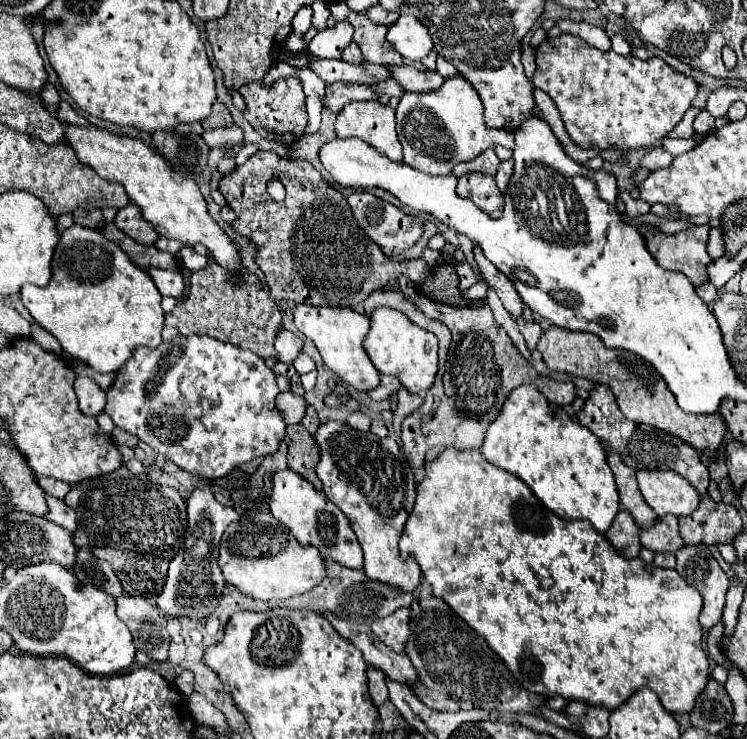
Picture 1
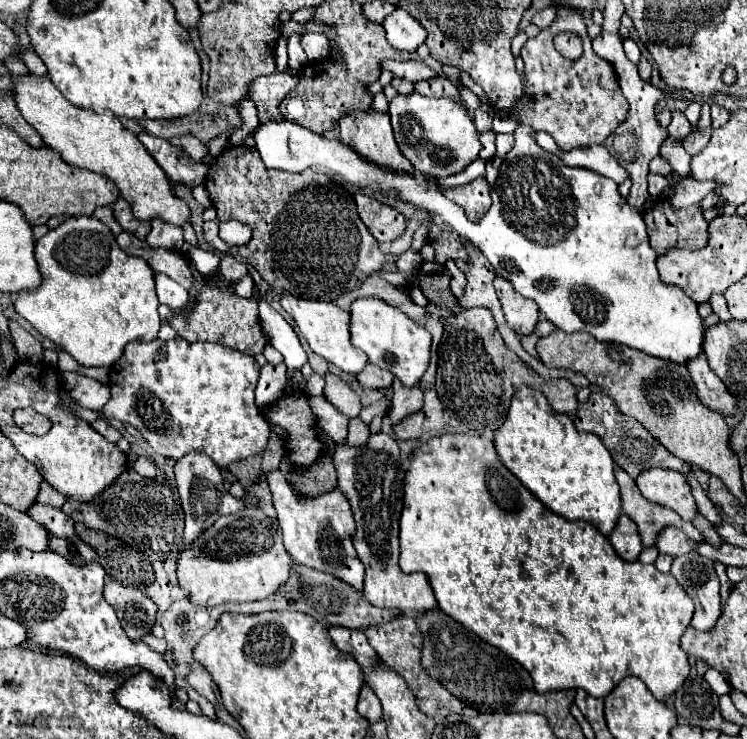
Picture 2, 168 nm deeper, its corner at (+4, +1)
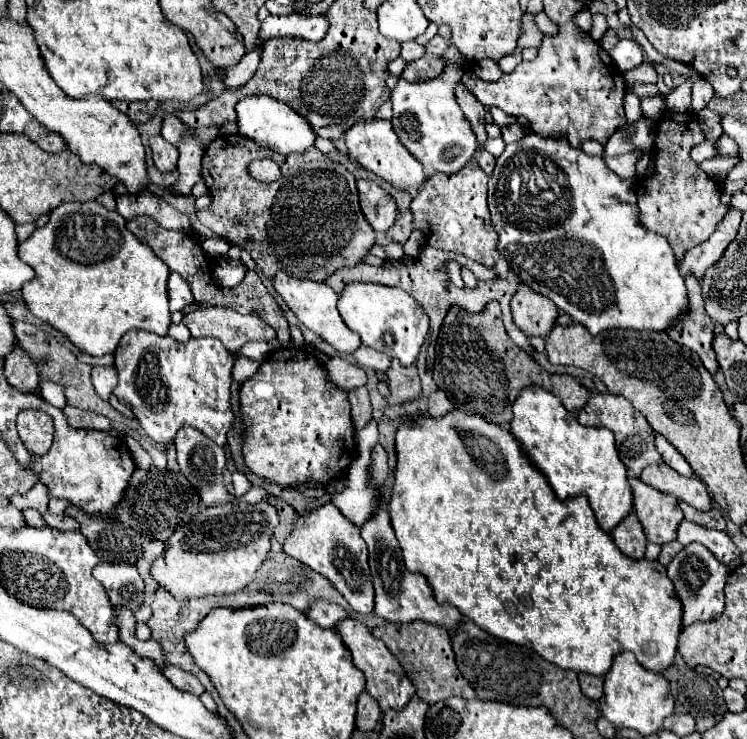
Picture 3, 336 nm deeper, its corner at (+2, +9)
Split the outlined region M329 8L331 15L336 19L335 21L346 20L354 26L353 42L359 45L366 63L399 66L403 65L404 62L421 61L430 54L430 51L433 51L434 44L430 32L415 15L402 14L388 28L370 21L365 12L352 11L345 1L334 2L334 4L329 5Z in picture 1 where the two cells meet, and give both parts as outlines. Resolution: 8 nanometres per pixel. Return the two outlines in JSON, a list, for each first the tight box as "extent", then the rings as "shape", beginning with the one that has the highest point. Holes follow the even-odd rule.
[{"extent":[329,1,404,66],"shape":[[[345,1],[329,5],[335,21],[349,21],[354,26],[353,42],[359,45],[366,63],[399,66],[404,64],[400,53],[395,51],[387,39],[388,27],[377,25],[368,19],[365,12],[349,9]]]},{"extent":[387,14,433,62],"shape":[[[402,14],[390,28],[387,39],[405,62],[421,61],[433,51],[430,32],[415,15]]]}]

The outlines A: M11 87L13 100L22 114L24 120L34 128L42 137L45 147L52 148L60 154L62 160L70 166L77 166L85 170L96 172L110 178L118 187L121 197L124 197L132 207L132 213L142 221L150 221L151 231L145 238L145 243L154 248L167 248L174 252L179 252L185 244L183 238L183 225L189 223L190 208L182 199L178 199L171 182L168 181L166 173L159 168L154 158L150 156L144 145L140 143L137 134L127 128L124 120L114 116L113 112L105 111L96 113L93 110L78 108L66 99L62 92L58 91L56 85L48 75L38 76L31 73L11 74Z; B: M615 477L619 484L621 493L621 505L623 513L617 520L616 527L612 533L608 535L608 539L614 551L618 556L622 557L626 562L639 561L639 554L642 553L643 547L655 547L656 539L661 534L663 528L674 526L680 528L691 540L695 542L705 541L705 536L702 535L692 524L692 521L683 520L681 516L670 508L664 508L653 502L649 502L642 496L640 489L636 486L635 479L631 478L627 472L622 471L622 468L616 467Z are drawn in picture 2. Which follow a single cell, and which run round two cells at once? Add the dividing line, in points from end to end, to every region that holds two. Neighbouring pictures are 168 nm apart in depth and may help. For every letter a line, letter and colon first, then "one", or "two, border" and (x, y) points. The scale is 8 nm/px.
A: two, border (150, 221), (157, 216), (182, 227)
B: two, border (623, 513), (637, 527), (637, 532), (643, 546)

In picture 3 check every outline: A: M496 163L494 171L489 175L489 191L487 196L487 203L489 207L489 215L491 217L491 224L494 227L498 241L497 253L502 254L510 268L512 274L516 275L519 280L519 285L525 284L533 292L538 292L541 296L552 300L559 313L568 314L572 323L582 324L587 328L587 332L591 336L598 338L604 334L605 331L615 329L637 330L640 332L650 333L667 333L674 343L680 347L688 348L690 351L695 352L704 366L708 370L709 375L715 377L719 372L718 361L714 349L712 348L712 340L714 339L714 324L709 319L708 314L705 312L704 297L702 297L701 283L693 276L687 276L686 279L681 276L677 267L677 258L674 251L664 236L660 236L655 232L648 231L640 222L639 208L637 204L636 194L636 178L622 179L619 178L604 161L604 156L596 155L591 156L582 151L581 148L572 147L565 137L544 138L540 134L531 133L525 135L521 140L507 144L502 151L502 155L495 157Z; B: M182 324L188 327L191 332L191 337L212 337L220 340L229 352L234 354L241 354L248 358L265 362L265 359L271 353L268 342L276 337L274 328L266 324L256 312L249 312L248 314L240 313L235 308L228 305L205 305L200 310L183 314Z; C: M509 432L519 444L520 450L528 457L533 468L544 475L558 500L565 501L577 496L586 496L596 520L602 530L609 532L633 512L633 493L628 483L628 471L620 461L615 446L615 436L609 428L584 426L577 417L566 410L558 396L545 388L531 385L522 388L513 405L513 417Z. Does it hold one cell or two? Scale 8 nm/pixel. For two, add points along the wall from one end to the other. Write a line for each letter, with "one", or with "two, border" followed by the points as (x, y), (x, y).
A: two, border (685, 279), (684, 283), (688, 296), (687, 314), (678, 319), (667, 332)
B: two, border (267, 342), (265, 340), (250, 341), (239, 350), (239, 353)
C: one

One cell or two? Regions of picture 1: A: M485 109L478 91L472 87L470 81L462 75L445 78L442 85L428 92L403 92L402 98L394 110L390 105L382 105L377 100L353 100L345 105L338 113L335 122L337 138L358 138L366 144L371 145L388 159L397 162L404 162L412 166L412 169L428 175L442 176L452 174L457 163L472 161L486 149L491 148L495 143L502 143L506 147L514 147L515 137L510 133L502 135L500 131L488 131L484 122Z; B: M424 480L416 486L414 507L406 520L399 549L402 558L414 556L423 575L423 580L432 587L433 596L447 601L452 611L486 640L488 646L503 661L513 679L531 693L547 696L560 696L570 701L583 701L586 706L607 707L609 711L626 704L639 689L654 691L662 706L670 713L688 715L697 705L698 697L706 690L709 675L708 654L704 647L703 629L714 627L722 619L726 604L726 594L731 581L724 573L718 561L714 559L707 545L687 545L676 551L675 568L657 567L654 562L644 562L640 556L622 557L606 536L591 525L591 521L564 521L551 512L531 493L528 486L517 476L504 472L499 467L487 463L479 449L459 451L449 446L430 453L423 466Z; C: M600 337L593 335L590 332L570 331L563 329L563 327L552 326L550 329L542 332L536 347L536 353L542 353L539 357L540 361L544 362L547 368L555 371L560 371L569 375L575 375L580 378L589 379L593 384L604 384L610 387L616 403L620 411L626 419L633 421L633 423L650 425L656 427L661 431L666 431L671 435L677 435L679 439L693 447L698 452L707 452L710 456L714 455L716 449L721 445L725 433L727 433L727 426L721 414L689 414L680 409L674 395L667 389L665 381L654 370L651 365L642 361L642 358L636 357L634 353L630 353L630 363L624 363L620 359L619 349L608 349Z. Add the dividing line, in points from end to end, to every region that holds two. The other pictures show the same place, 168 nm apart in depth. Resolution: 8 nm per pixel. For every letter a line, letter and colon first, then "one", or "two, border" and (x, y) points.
A: two, border (395, 110), (395, 130), (402, 147), (403, 161)
B: two, border (675, 567), (679, 576), (701, 595), (702, 607), (698, 619), (699, 624), (703, 628)
C: one

